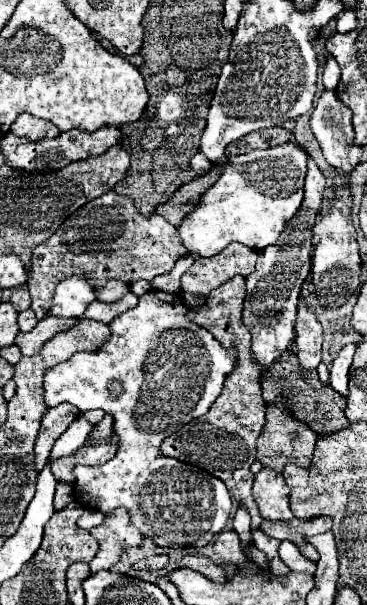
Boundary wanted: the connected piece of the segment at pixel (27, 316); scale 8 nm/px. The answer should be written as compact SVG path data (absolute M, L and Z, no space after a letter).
M26 309L26 311L20 311L18 313L18 327L20 331L32 331L36 327L38 319L36 319L36 313L32 313L32 309Z

